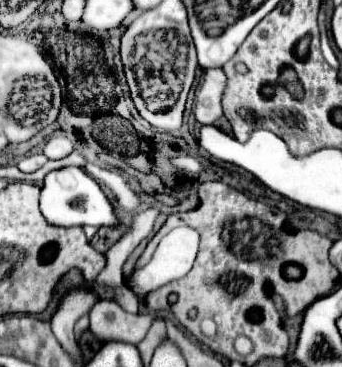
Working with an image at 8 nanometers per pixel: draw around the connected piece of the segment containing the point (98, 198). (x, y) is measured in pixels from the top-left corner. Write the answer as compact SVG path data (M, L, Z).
M65 167L51 171L41 187L41 213L51 225L71 227L71 225L117 225L113 205L101 191L101 187L79 167Z

